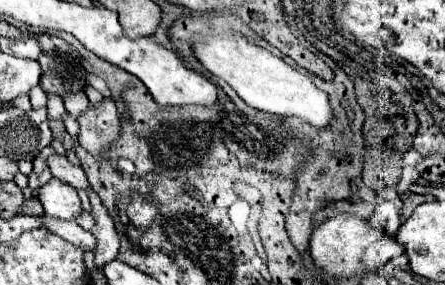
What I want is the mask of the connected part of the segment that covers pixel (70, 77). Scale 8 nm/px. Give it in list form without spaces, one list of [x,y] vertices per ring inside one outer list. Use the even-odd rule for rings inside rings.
[[[43,34],[39,38],[41,54],[37,62],[41,64],[41,88],[47,94],[73,94],[83,92],[87,86],[85,70],[81,64],[81,54],[73,50],[71,44],[57,36]]]

